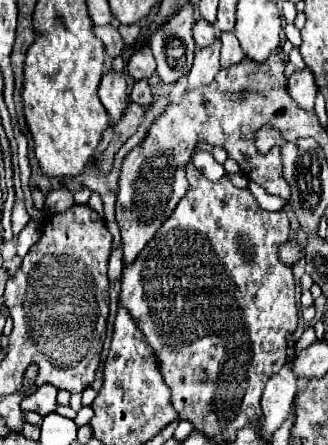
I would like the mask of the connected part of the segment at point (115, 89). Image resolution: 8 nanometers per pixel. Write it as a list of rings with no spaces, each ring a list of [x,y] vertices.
[[[109,69],[99,85],[99,99],[103,103],[103,107],[107,109],[111,119],[121,119],[129,99],[127,99],[127,83],[125,83],[125,75],[117,73],[113,69]]]

